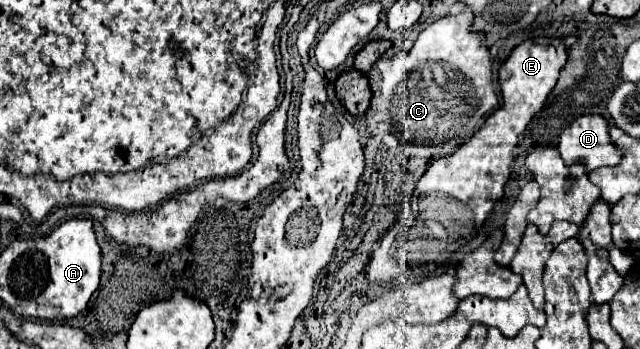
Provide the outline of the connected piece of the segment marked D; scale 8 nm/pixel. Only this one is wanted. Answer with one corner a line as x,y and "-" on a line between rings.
583,114
561,132
557,144
565,164
583,162
587,172
599,166
615,166
619,152
609,138
609,124
599,114

